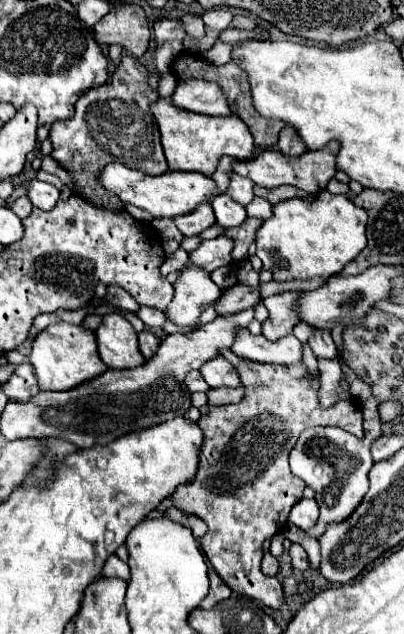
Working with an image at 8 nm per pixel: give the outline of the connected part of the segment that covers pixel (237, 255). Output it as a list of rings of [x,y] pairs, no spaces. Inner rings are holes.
[[[247,218],[241,226],[235,226],[235,228],[225,230],[225,234],[235,240],[235,248],[233,248],[233,252],[231,252],[231,256],[233,256],[235,262],[247,258],[247,248],[249,248],[251,242],[255,240],[255,232],[257,232],[257,228],[259,228],[261,224],[263,224],[261,218]]]

